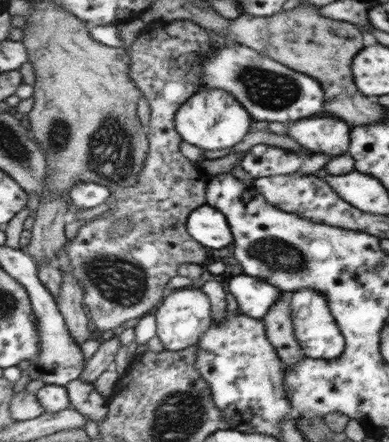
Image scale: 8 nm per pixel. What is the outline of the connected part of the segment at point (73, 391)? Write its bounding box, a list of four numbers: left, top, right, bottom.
[64,379,108,423]

